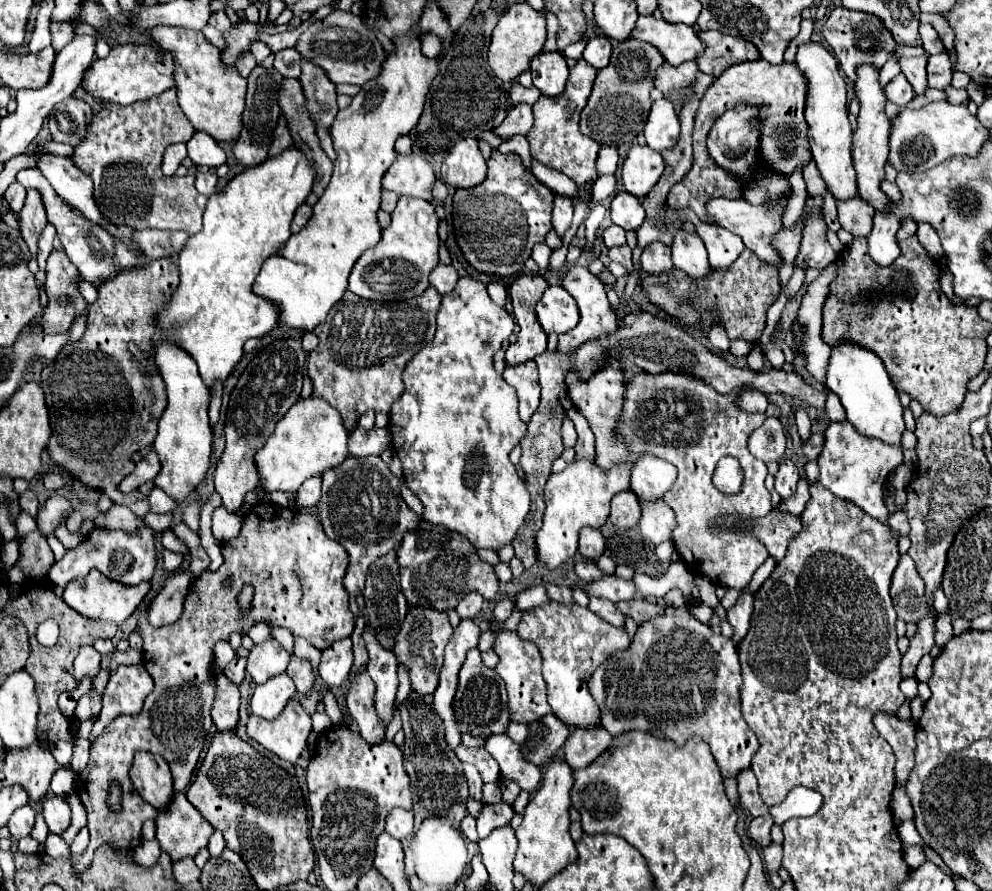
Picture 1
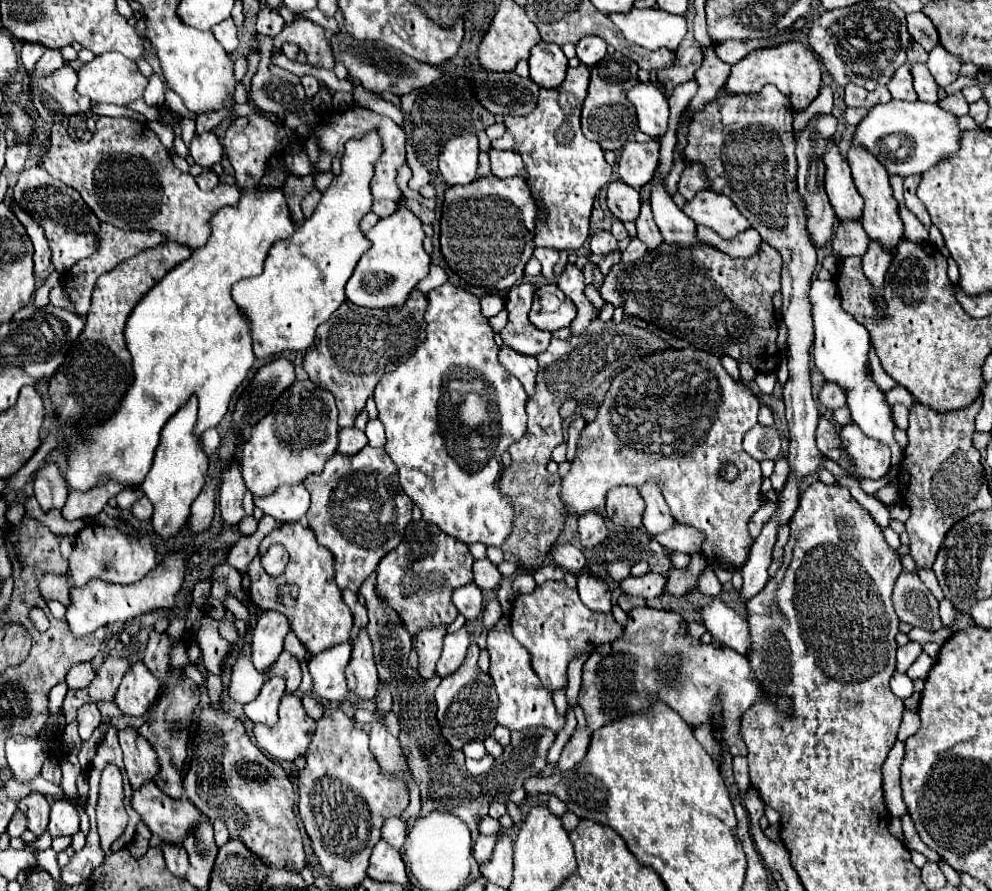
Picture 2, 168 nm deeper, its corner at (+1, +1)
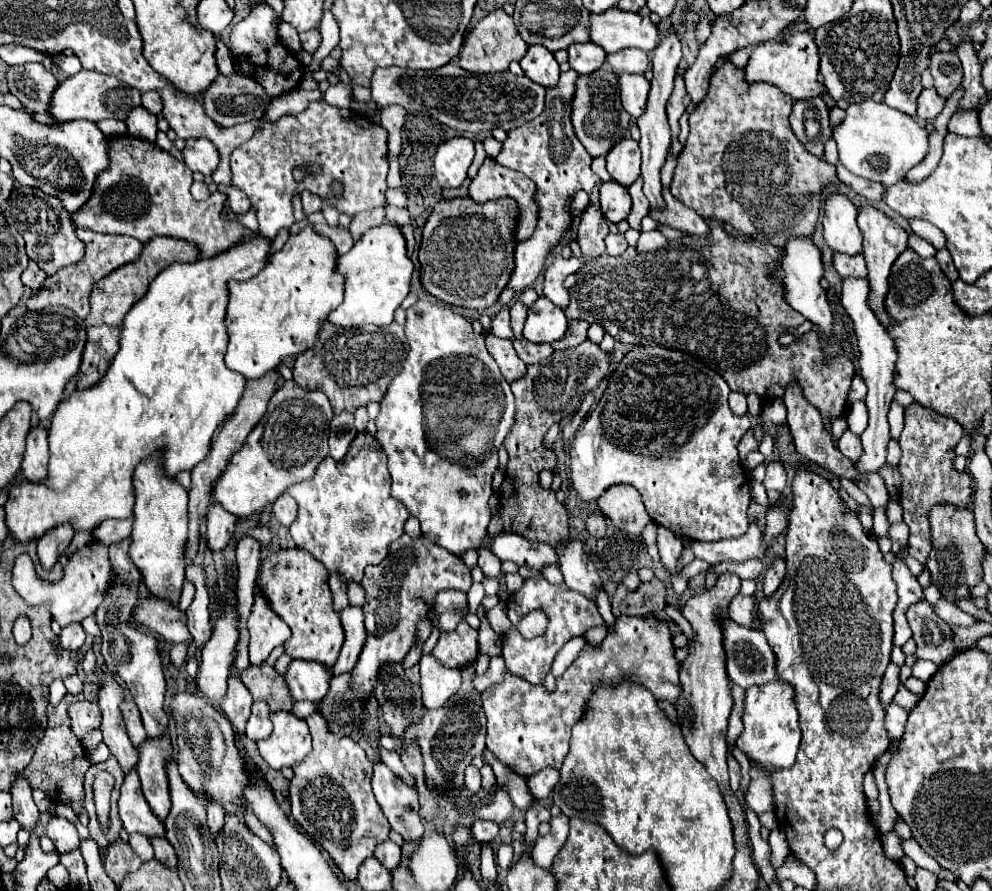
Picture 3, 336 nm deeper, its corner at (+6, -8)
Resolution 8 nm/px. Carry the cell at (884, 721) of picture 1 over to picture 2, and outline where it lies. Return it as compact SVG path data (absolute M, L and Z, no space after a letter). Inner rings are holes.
M897 741L893 749L889 751L887 761L883 763L883 793L885 793L885 805L893 817L903 817L907 813L905 803L901 799L901 789L899 789L899 765L903 759L903 749L905 743Z

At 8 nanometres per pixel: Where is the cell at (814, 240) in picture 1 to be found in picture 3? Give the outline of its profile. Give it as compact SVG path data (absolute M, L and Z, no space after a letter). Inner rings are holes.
M820 96L806 102L794 102L790 126L810 154L818 158L824 156L824 146L832 138L832 126L828 122L828 108Z

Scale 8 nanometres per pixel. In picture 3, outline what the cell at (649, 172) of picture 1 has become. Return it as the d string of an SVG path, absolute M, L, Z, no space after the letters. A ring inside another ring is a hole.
M622 140L606 154L606 168L610 176L624 188L632 186L640 176L640 148L634 140Z

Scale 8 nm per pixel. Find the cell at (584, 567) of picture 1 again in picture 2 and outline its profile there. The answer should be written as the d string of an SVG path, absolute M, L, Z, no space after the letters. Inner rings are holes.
M555 545L555 547L549 549L549 555L551 555L551 561L555 565L563 567L569 573L577 575L577 573L581 573L585 569L585 557L573 545Z

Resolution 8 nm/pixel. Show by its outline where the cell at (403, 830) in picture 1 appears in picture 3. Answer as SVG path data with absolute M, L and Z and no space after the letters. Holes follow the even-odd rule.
M386 840L382 844L376 846L374 850L374 856L388 868L388 870L394 870L396 864L400 862L400 846L392 840Z

